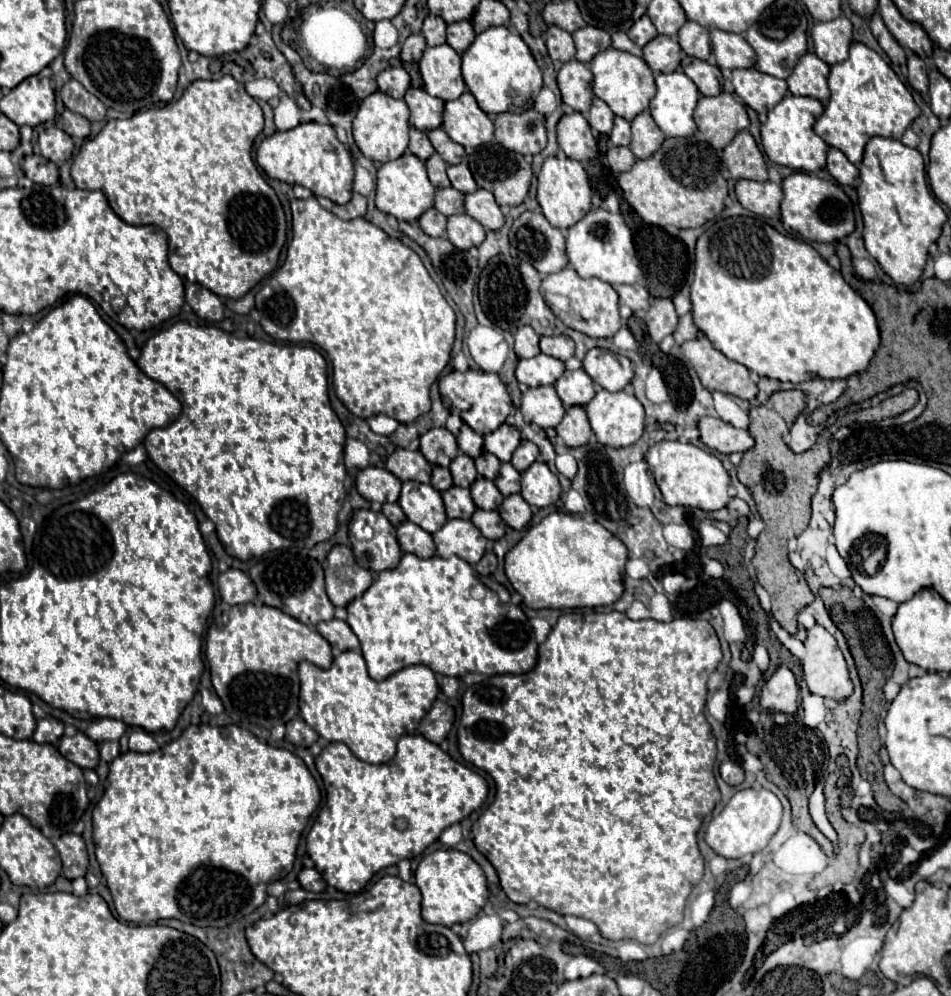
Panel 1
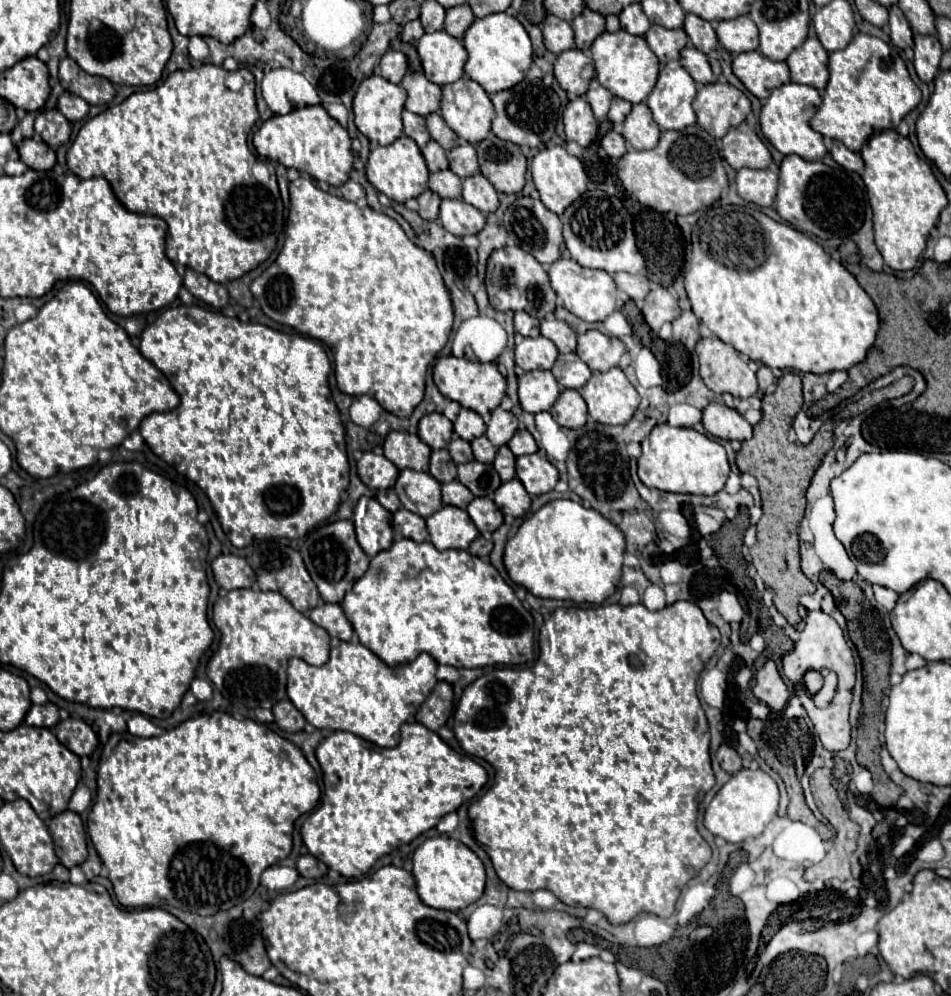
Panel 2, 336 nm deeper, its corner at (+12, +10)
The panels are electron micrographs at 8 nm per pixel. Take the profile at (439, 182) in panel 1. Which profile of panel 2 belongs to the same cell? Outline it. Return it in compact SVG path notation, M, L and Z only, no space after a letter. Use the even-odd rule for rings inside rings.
M430 140L430 142L422 148L422 156L424 156L426 166L428 166L430 172L440 172L440 170L446 170L446 168L448 168L446 152L444 152L444 148L442 148L438 142L434 142L434 140Z

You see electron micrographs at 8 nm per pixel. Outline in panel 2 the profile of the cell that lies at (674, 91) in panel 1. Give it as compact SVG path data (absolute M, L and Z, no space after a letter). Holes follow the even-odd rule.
M660 66L658 82L650 92L646 106L652 110L654 122L662 130L682 130L696 122L692 100L696 82L684 68Z

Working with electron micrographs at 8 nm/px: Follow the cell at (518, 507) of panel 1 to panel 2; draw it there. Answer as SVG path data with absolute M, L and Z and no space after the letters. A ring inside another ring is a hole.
M518 478L504 482L500 490L496 490L494 502L502 510L502 514L508 514L514 518L520 518L530 508L530 496Z

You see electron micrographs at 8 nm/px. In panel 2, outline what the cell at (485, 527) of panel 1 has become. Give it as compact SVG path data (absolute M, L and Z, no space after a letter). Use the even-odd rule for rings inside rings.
M474 498L466 512L480 532L494 532L502 524L502 512L490 498Z

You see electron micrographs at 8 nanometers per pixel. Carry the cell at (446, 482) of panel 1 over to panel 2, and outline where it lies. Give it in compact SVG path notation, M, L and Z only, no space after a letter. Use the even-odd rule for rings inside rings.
M436 450L430 456L430 474L438 482L452 482L456 480L456 464L452 462L448 450Z

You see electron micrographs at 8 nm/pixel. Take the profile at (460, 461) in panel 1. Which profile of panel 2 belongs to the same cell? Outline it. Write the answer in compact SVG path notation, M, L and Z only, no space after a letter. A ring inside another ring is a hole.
M452 436L452 442L448 444L448 452L452 456L452 460L456 464L464 464L464 462L472 462L474 456L472 456L472 450L470 450L470 444L466 440L462 440L460 436Z

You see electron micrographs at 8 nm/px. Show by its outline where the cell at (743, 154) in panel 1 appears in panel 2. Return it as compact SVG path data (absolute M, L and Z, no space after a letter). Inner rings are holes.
M742 122L722 138L722 158L734 168L768 168L772 158L758 134Z

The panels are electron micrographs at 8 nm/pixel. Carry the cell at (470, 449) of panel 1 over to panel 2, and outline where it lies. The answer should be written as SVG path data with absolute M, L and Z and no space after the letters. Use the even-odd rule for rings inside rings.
M462 408L458 418L454 420L454 432L464 438L466 442L472 442L474 438L480 438L484 434L486 426L482 422L482 418L474 412L474 410L466 410Z

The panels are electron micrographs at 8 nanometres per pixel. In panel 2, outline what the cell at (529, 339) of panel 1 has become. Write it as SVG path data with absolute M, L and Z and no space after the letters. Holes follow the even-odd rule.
M516 312L514 314L514 330L522 336L530 336L530 338L536 338L540 336L540 324L536 318L532 318L530 314L526 312Z

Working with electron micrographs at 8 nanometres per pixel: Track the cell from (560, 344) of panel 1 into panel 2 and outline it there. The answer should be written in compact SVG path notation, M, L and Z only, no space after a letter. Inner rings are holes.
M542 320L540 324L540 334L548 340L552 340L558 348L558 352L566 354L566 352L574 352L576 348L576 334L574 330L562 322L562 320Z

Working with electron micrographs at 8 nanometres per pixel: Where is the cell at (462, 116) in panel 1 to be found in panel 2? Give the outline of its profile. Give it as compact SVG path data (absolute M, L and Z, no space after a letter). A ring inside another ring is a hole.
M460 78L442 88L442 118L460 138L478 144L490 132L494 106L478 82Z

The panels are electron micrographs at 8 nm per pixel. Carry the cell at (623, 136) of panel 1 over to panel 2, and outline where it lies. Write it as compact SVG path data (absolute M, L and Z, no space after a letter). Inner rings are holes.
M614 98L614 100L612 100L612 106L610 106L610 112L608 112L610 122L624 122L626 114L630 112L630 108L632 108L630 102L620 100L620 98Z

